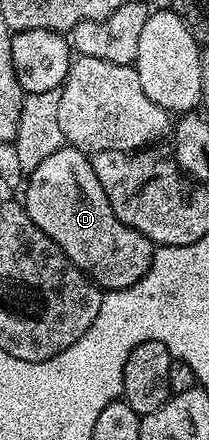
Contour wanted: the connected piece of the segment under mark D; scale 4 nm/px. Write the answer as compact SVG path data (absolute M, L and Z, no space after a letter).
M62 147L45 159L27 177L23 204L37 226L69 256L69 260L102 290L126 289L145 276L153 263L154 244L139 231L127 227L111 211L99 179L95 179L93 162L81 150Z

